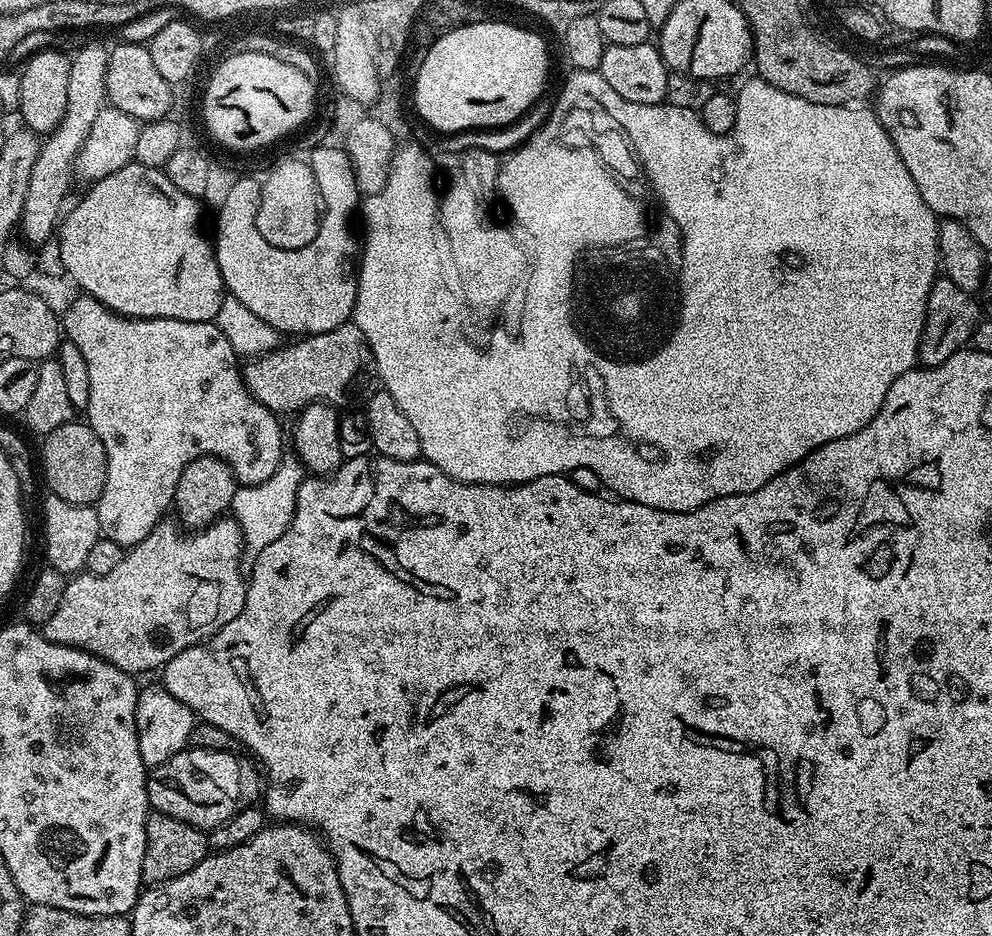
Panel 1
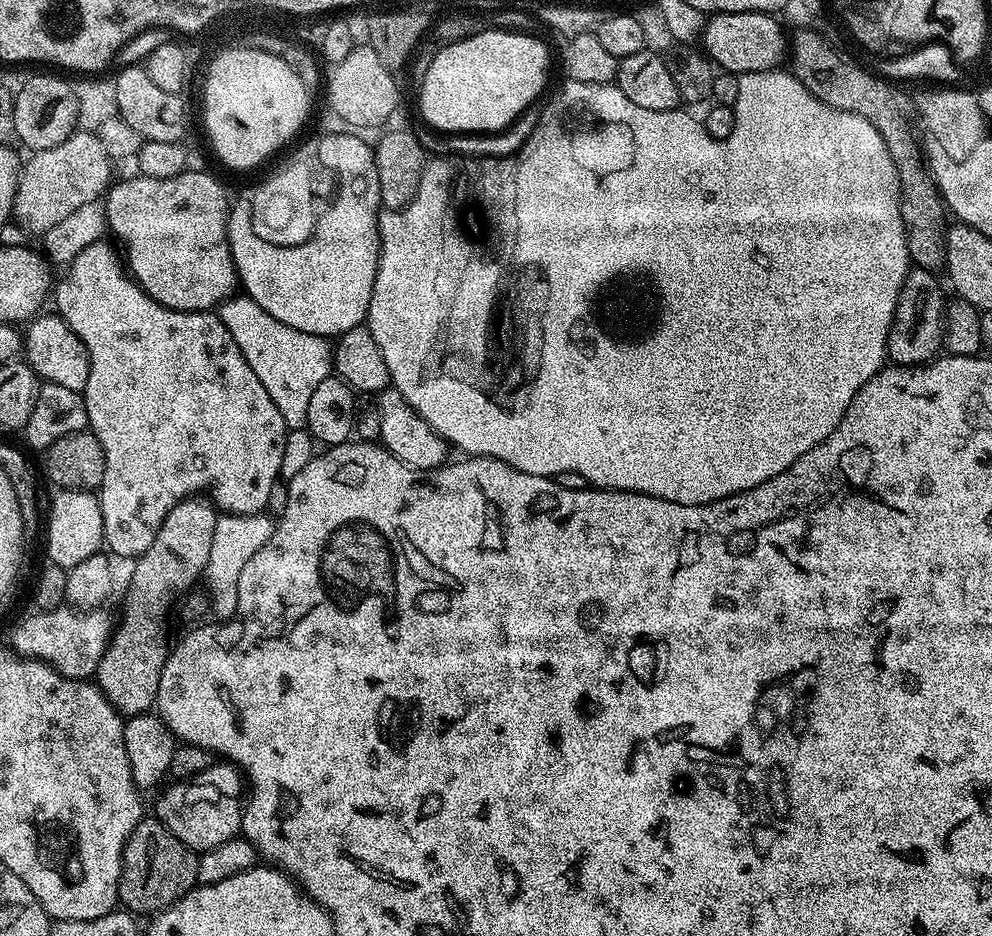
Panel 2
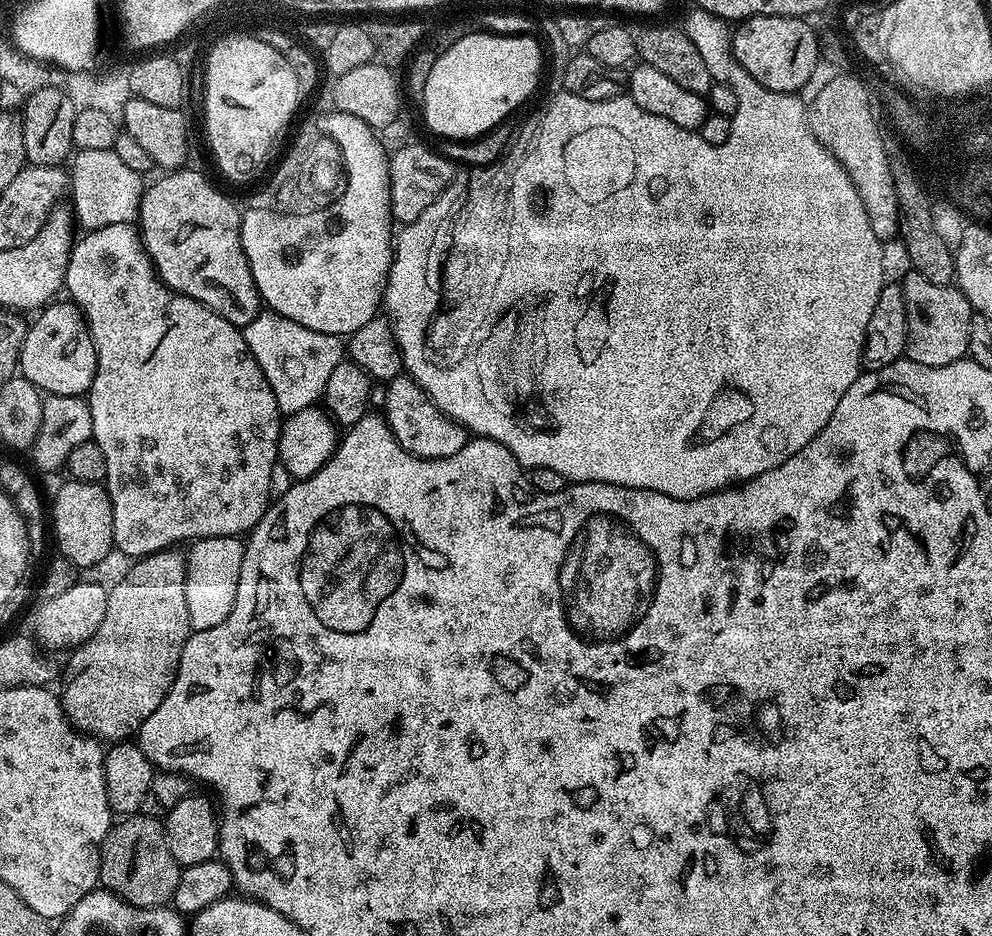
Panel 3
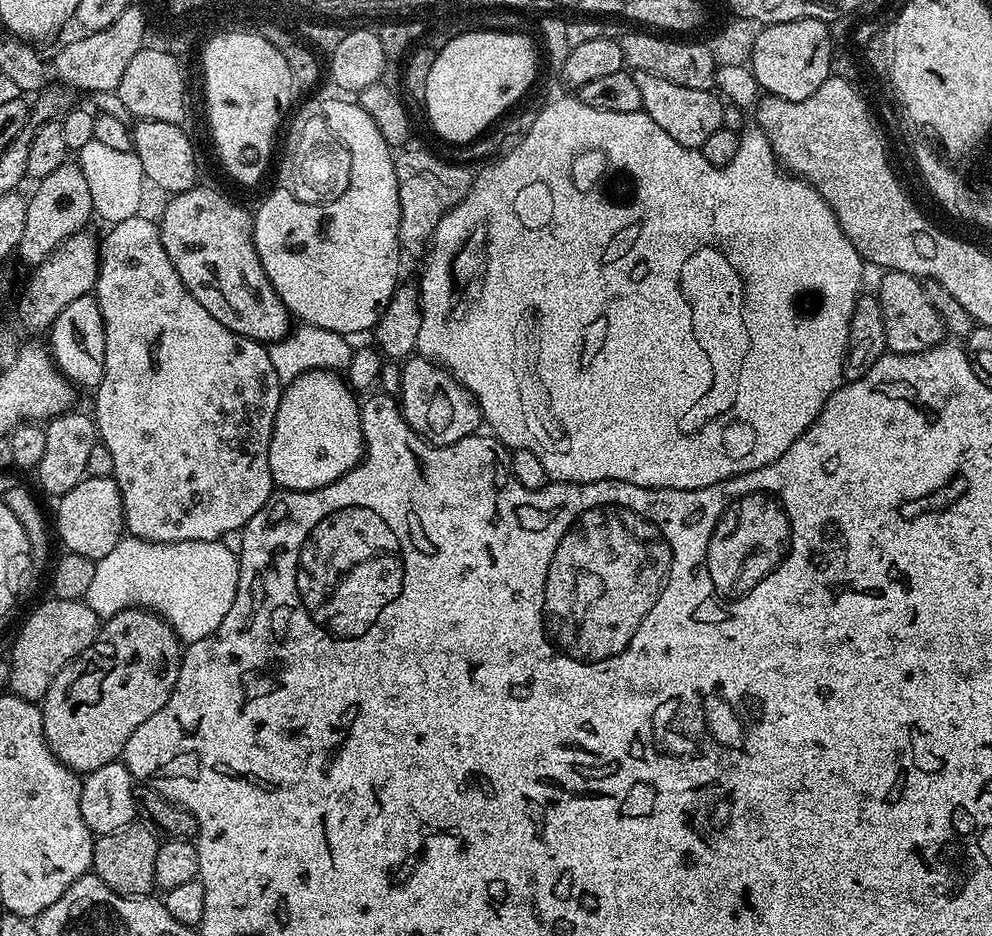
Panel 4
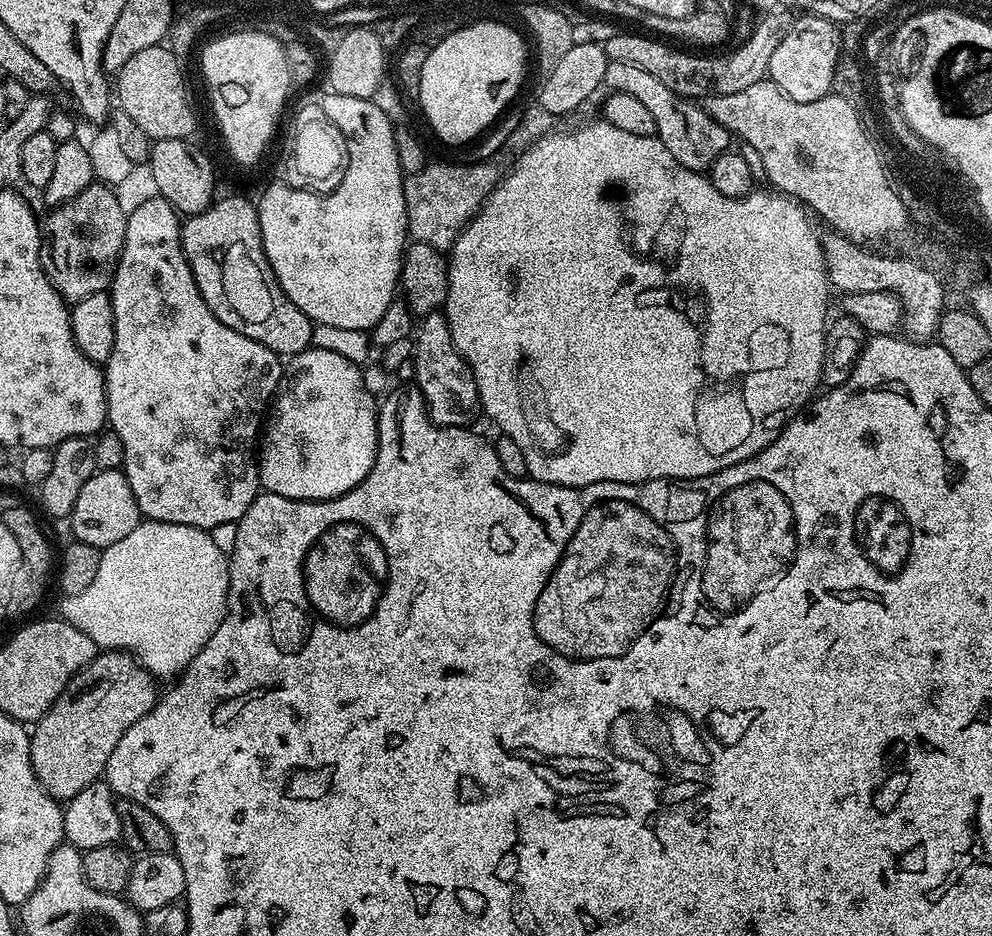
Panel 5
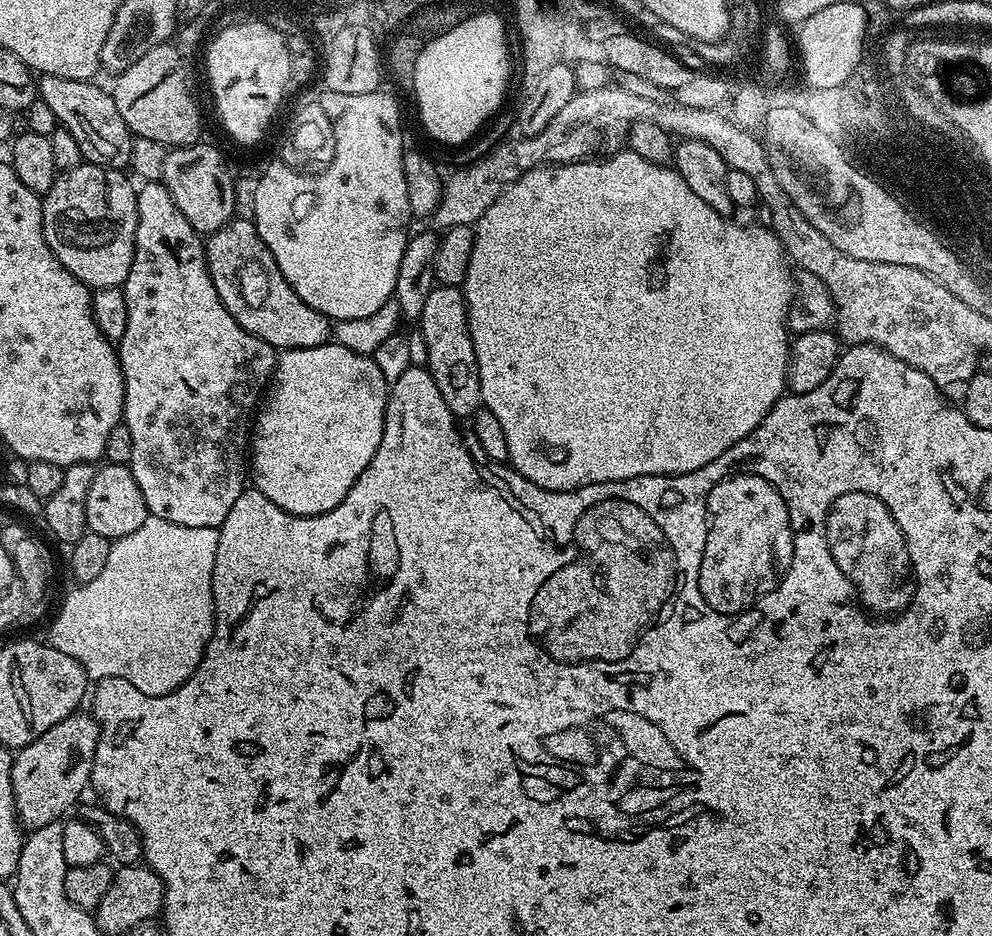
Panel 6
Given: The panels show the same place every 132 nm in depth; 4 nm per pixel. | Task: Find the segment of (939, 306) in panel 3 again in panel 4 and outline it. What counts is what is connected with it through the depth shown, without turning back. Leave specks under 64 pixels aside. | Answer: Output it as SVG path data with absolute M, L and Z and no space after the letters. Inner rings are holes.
M885 271L880 280L880 305L882 318L886 322L887 351L898 354L914 354L933 348L935 344L945 339L946 329L944 319L926 296L923 283L917 277L905 272Z

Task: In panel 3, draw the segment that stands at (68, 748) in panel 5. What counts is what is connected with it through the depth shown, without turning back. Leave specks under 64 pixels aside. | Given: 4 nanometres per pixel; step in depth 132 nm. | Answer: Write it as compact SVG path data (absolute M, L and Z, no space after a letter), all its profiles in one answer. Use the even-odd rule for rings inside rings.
M165 548L149 556L139 557L136 564L116 585L108 588L106 614L102 626L94 630L85 644L71 653L72 661L66 664L68 681L62 691L64 712L77 730L96 737L101 742L124 742L139 733L142 722L162 706L162 698L170 690L176 677L182 646L186 646L194 629L190 610L186 606L186 570L188 561L183 551Z

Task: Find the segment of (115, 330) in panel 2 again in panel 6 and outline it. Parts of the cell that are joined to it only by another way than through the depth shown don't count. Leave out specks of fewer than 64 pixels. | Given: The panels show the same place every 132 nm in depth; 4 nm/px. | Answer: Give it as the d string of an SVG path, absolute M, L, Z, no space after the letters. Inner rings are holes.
M144 182L136 193L138 206L138 226L136 227L136 245L134 258L130 266L130 274L122 285L126 298L126 334L118 342L120 369L124 375L124 414L122 422L130 430L134 441L134 450L130 453L128 467L134 474L134 482L138 482L138 490L142 490L142 498L146 498L149 516L166 518L166 522L174 522L178 526L202 526L219 529L220 523L230 514L230 506L238 502L238 498L246 487L246 457L250 452L250 421L254 409L267 389L272 372L276 369L277 349L272 348L262 338L251 336L240 323L222 306L222 298L218 298L218 290L214 290L214 282L210 278L208 259L204 256L206 247L201 233L186 222L182 210L174 206L174 198L170 198L168 188L163 182Z

